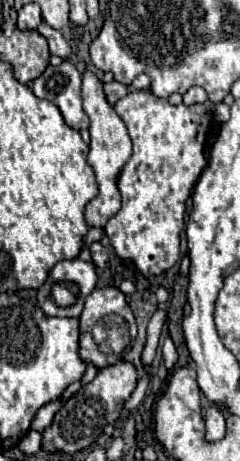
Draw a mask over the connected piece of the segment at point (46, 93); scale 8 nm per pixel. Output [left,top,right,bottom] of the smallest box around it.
[31,60,89,130]

